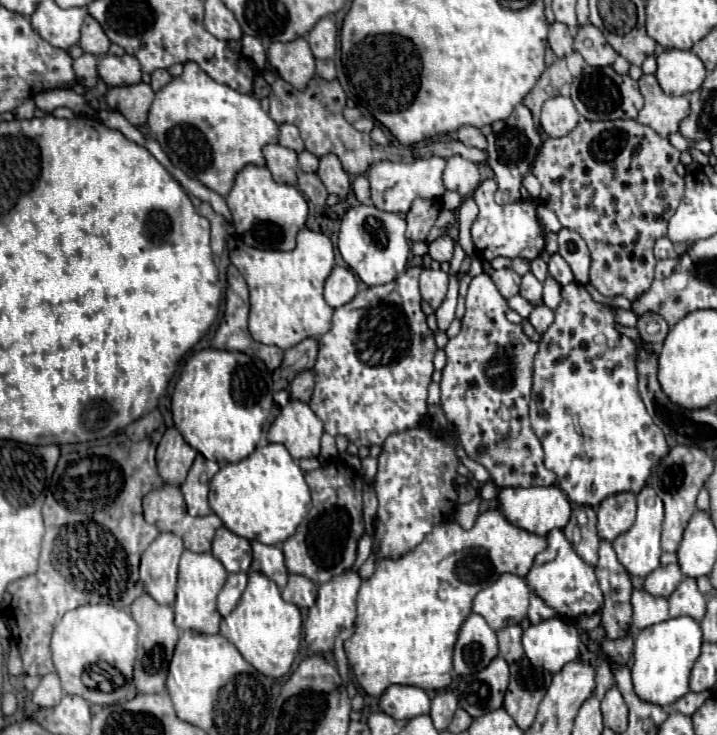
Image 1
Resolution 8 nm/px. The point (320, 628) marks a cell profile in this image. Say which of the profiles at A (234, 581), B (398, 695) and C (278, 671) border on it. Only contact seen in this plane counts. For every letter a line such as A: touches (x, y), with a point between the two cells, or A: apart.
A: apart
B: apart
C: touches (303, 630)

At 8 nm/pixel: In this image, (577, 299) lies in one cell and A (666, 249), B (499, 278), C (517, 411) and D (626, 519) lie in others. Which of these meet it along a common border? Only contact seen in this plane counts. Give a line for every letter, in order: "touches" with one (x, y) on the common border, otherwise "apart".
A: apart
B: apart
C: touches (530, 421)
D: touches (615, 494)

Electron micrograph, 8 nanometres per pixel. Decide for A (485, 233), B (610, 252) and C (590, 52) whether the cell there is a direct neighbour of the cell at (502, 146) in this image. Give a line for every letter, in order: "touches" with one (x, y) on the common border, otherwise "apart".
A: touches (495, 194)
B: touches (536, 154)
C: apart

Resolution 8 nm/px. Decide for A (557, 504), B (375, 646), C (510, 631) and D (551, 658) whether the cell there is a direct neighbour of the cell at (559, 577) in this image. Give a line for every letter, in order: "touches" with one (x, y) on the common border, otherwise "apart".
A: touches (554, 528)
B: touches (535, 556)
C: apart
D: touches (565, 618)

